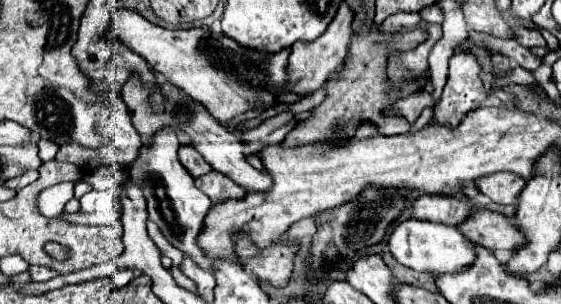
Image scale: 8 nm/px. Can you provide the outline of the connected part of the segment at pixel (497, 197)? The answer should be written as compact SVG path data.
M503 172L503 174L489 174L487 178L479 178L475 184L493 202L497 202L497 204L515 204L517 196L527 186L527 180L517 176L517 174Z

